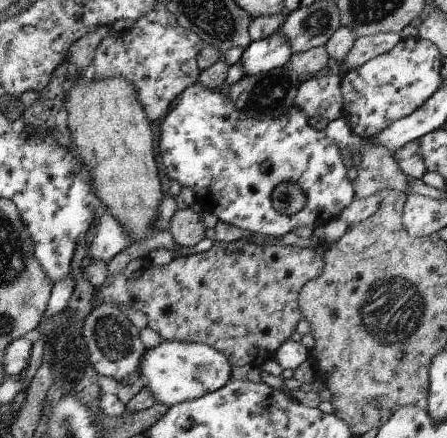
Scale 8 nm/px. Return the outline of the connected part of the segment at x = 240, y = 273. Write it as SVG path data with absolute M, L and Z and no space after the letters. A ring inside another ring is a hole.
M243 237L232 242L214 241L212 247L206 252L181 256L175 258L167 265L149 267L149 269L143 271L143 273L134 280L126 278L122 273L112 277L106 277L104 286L99 290L95 290L95 296L103 302L112 303L116 306L118 303L125 304L127 307L132 307L137 311L142 311L148 319L148 326L153 329L153 331L156 331L164 340L170 342L179 341L206 343L211 347L218 348L220 352L223 352L227 356L227 359L230 360L230 363L235 367L242 365L255 365L257 367L261 367L263 363L269 360L271 356L273 357L277 351L281 349L287 341L289 341L288 339L295 331L297 323L301 321L302 310L298 304L298 295L305 288L307 282L310 282L315 278L319 279L319 277L323 275L323 271L325 271L325 260L322 258L322 253L314 249L285 245L280 242L274 245L258 245L251 242L251 240L244 239L245 238Z

